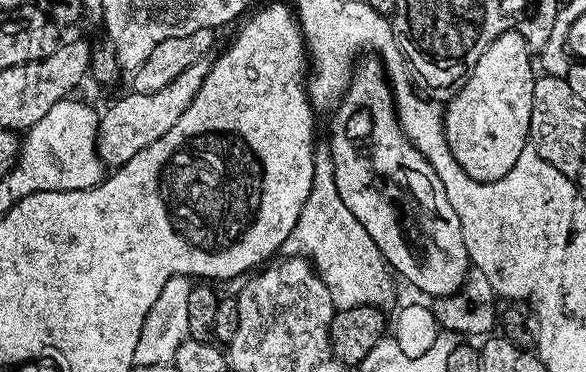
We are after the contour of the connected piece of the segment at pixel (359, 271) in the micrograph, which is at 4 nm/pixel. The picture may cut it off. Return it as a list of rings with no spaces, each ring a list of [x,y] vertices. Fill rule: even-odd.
[[[327,147],[315,149],[314,182],[310,198],[302,206],[302,214],[298,214],[298,222],[294,230],[290,230],[283,251],[288,256],[303,256],[305,260],[311,260],[326,290],[330,290],[336,310],[354,306],[374,306],[388,310],[396,300],[397,281],[384,261],[383,254],[378,246],[374,246],[374,238],[366,234],[362,222],[358,222],[358,218],[354,218],[354,214],[346,208],[342,194],[338,194],[332,154]]]

